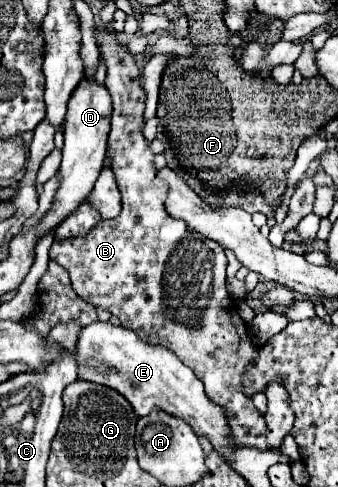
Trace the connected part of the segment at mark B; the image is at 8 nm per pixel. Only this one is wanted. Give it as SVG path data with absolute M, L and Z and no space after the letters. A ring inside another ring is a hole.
M95 26L95 40L97 40L97 46L99 46L99 54L101 54L101 58L103 58L103 62L105 62L105 66L107 66L105 88L109 90L109 94L111 94L111 98L113 98L113 118L111 118L111 134L109 134L109 144L107 144L107 148L109 148L109 158L111 158L111 169L115 178L117 178L119 190L121 190L121 194L123 194L123 210L121 210L121 214L119 214L117 218L113 218L113 220L101 220L101 222L99 222L89 234L85 234L85 236L75 236L75 238L69 238L69 240L55 240L53 246L51 246L51 250L49 250L49 258L55 260L55 262L59 262L59 264L69 272L69 276L71 276L71 286L73 286L73 290L77 292L77 296L81 296L83 300L87 300L89 304L93 304L93 306L97 306L97 308L109 310L113 316L117 316L117 318L121 320L123 328L131 328L131 332L135 332L143 342L171 348L171 352L175 352L175 356L179 356L179 360L181 360L185 366L189 366L189 368L195 372L195 376L205 384L207 396L209 396L215 404L219 404L221 408L225 408L229 426L231 426L231 430L233 430L233 440L235 440L239 446L253 446L253 448L259 448L259 450L267 450L267 442L265 442L267 426L265 426L265 420L263 420L263 416L257 412L257 408L253 406L251 398L247 398L247 396L243 394L243 386L241 386L241 376L245 374L245 366L251 364L251 362L255 360L255 356L257 356L257 346L255 346L253 340L249 338L247 326L245 326L245 322L243 322L243 320L239 318L239 314L237 314L237 306L235 306L235 304L231 302L231 298L229 298L229 292L227 292L227 286L225 286L225 266L227 266L225 252L223 252L223 248L221 248L219 244L215 244L215 242L213 242L211 238L207 238L207 236L199 236L199 234L195 232L195 238L193 238L193 236L189 234L187 224L185 224L183 220L175 220L175 218L171 218L171 216L167 214L167 210L165 210L165 198L167 198L169 188L167 188L167 182L165 182L163 178L157 176L159 170L155 168L155 162L153 162L155 154L151 152L151 142L145 140L145 136L143 136L143 132L141 132L143 126L145 126L145 120L143 120L145 92L143 92L143 88L141 88L139 66L137 66L137 62L135 62L135 56L115 38L113 32L105 30L105 26Z

